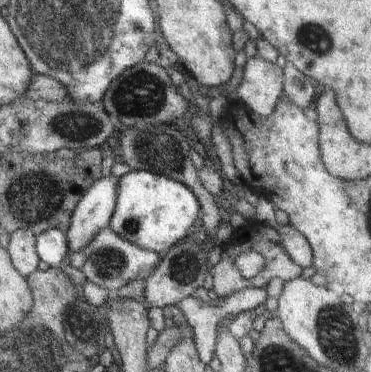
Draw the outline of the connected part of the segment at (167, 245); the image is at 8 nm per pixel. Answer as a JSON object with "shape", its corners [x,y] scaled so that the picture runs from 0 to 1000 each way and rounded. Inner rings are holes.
{"shape":[[[353,457],[318,484],[318,508],[310,559],[296,591],[296,613],[326,640],[342,642],[372,664],[404,672],[420,680],[456,677],[469,656],[493,645],[523,613],[520,597],[542,570],[534,532],[526,532],[523,516],[509,511],[493,492],[447,470],[431,470],[399,457]]]}

